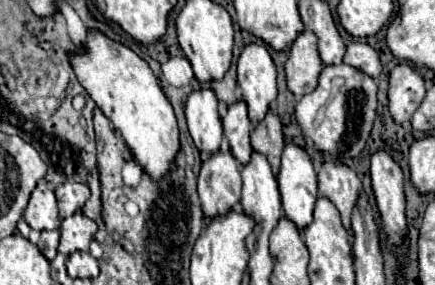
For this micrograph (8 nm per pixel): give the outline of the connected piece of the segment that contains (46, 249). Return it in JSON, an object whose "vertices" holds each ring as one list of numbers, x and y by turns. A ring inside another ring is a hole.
{"vertices":[[41,231,37,247,49,261,53,261,57,253,57,245,59,245,59,231]]}

